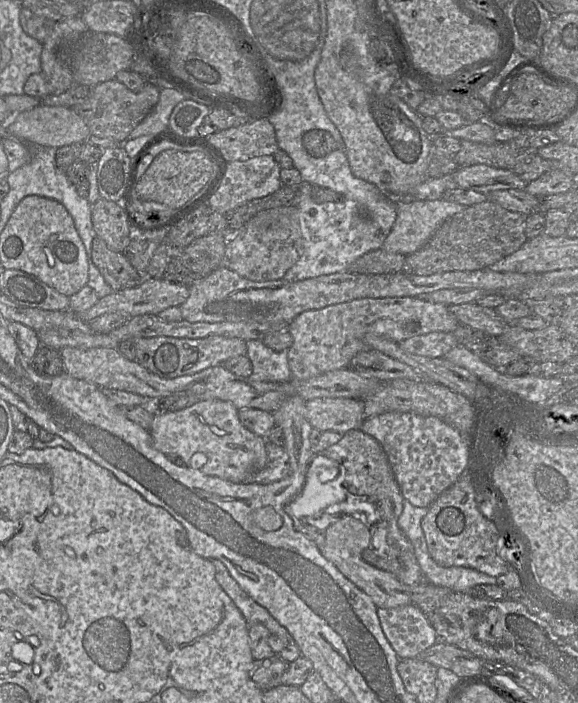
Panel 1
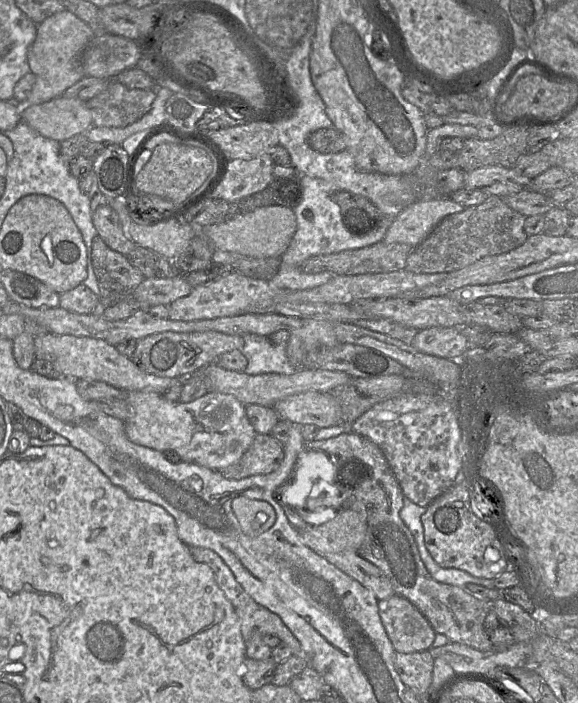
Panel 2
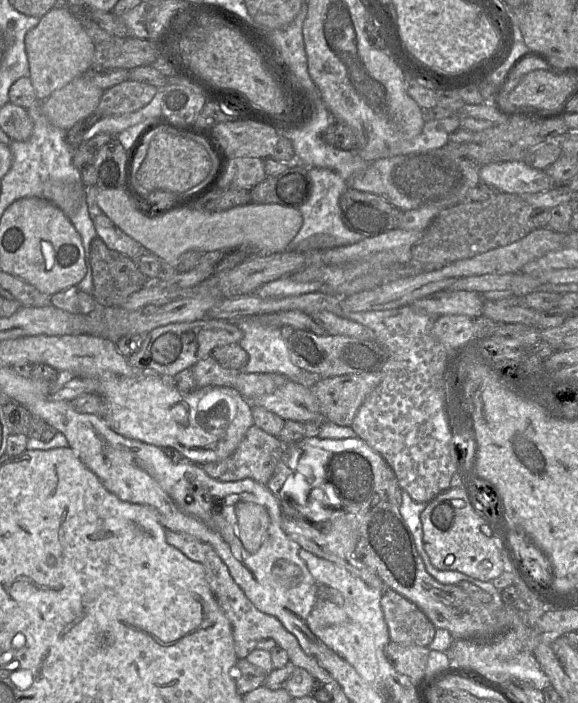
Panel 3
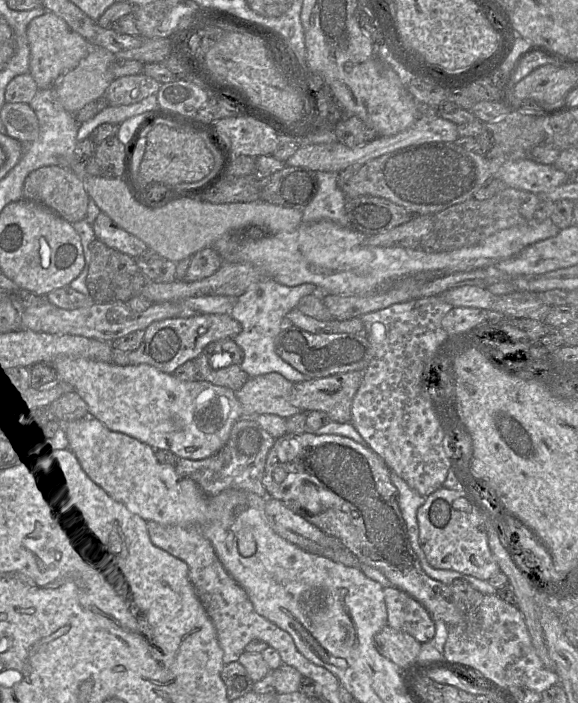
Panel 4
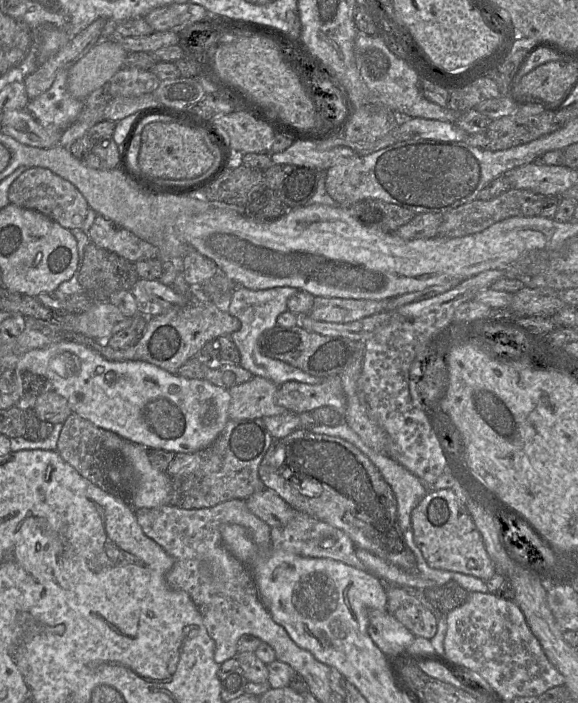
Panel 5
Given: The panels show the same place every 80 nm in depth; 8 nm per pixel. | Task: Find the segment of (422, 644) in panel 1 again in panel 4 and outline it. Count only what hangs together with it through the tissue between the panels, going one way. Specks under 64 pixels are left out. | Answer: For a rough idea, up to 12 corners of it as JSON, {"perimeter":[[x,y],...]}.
{"perimeter":[[384,588],[388,626],[420,643],[435,621],[411,595]]}

